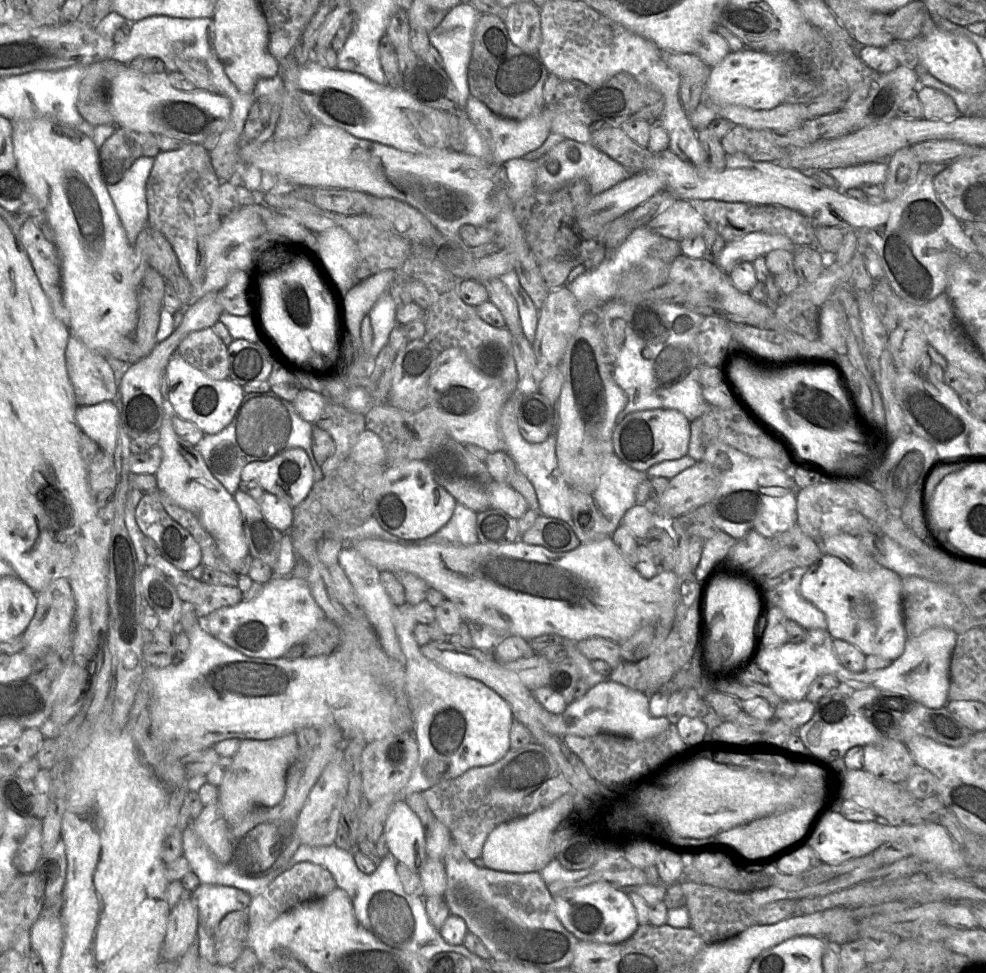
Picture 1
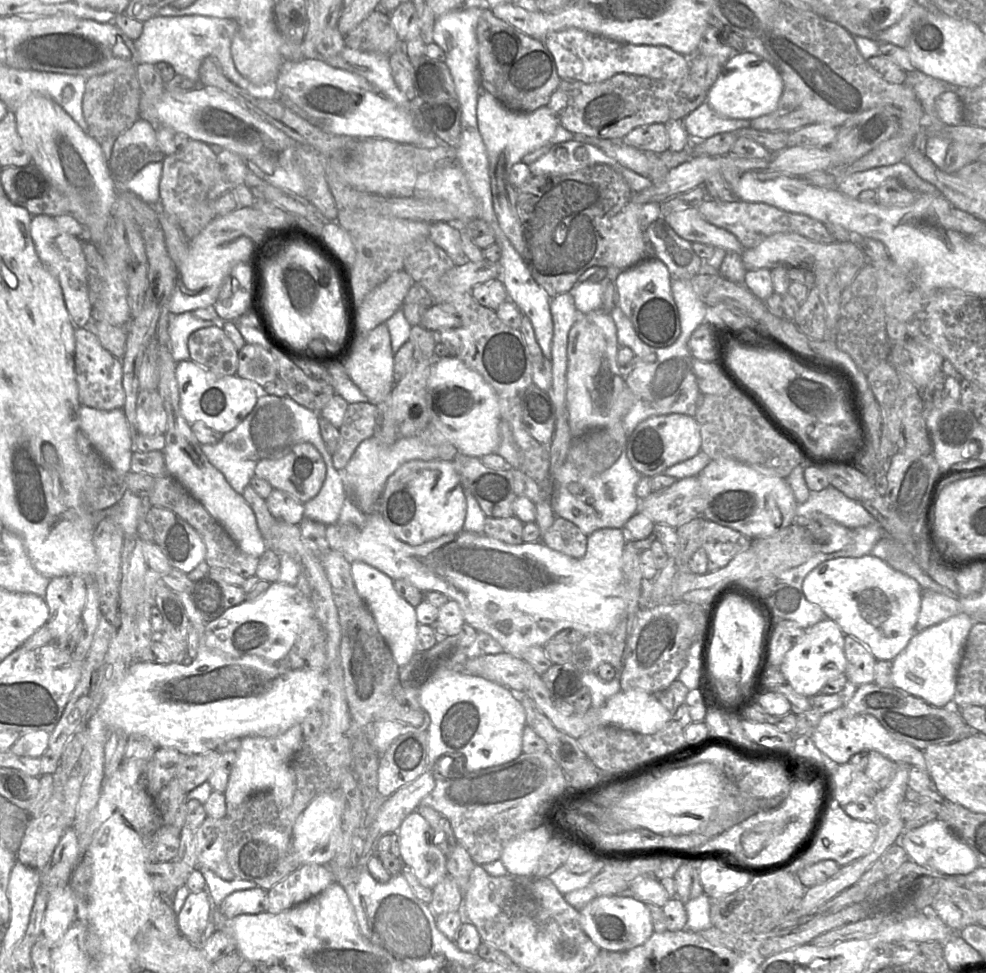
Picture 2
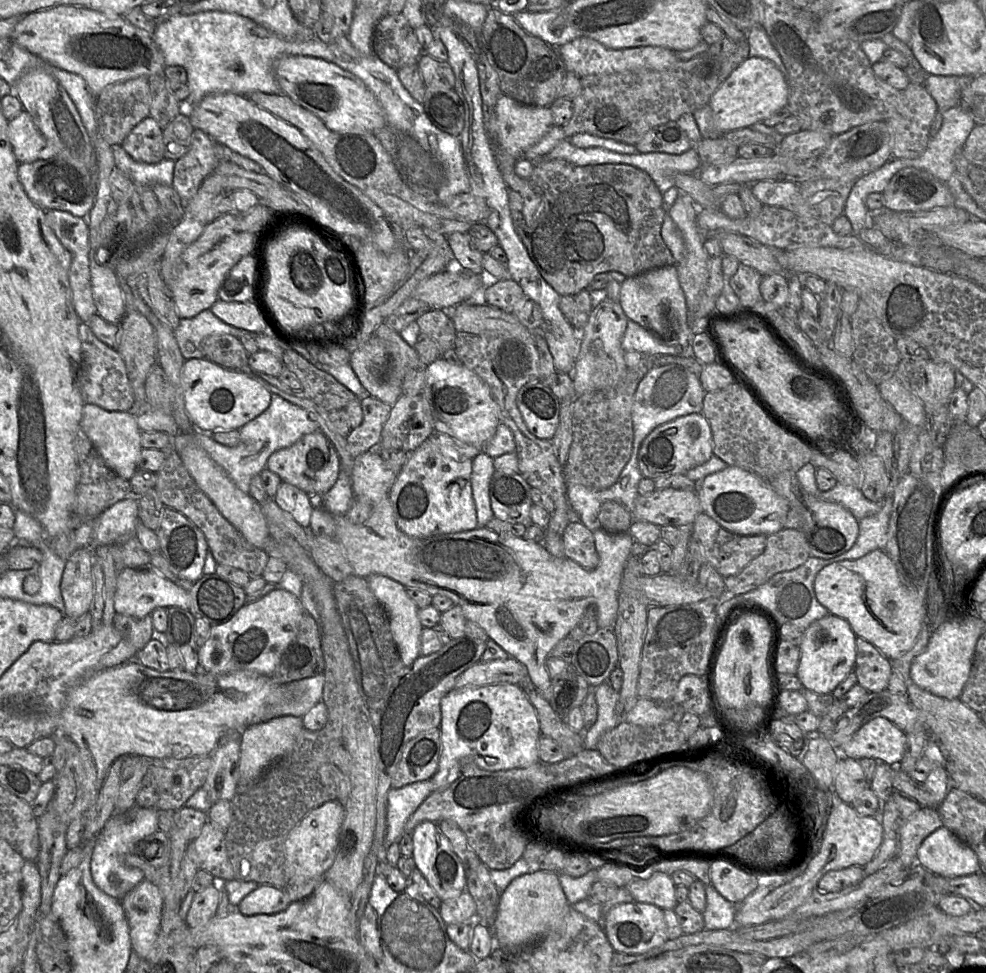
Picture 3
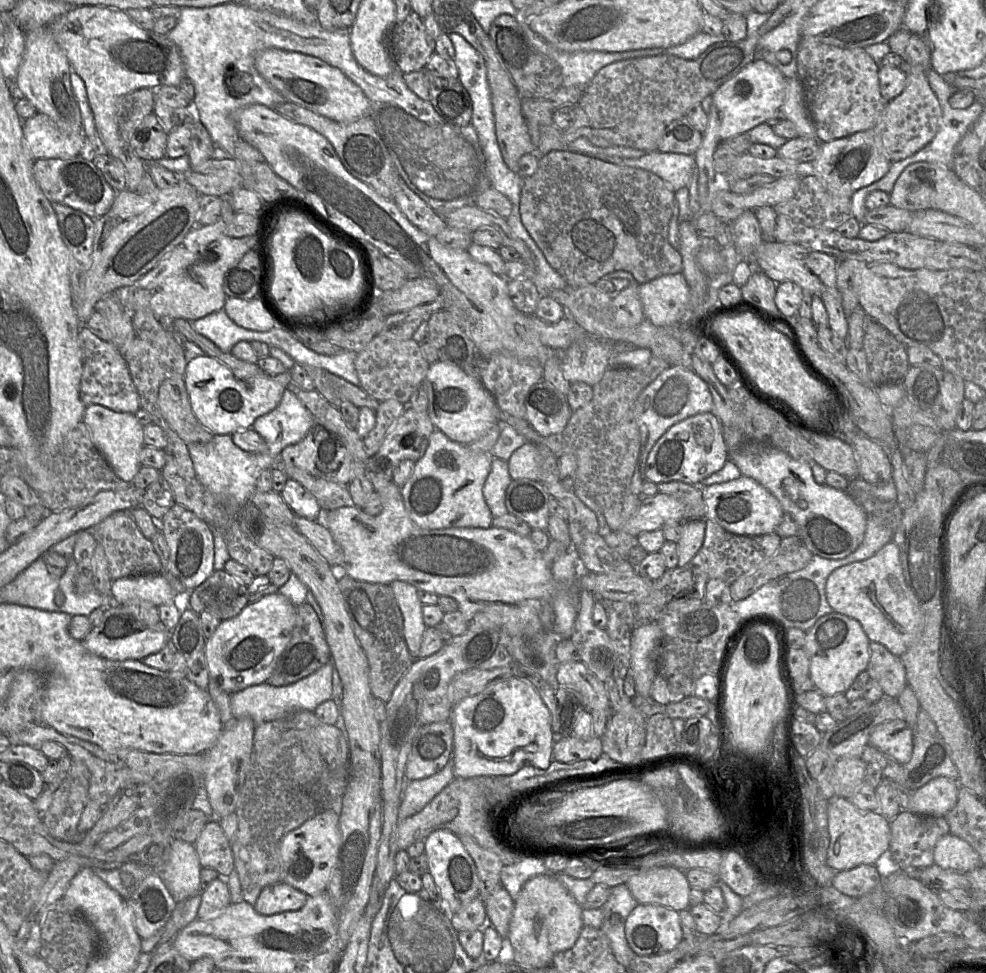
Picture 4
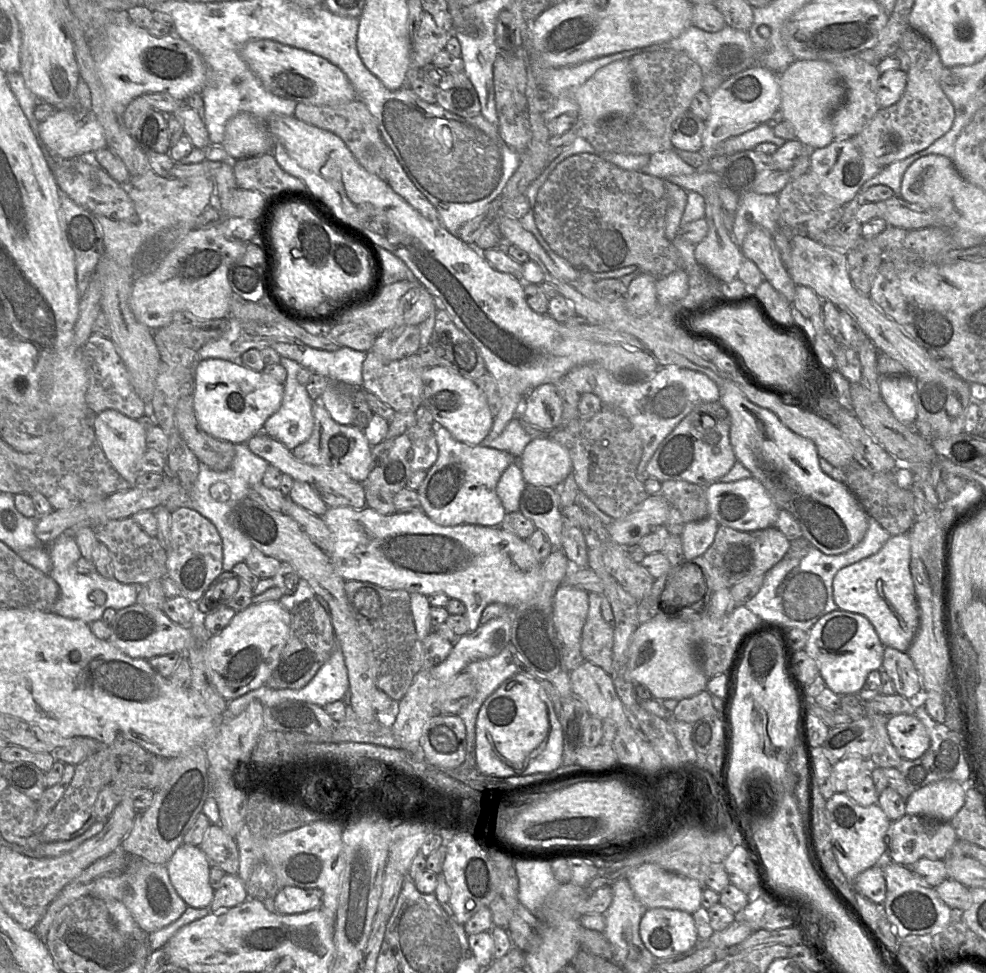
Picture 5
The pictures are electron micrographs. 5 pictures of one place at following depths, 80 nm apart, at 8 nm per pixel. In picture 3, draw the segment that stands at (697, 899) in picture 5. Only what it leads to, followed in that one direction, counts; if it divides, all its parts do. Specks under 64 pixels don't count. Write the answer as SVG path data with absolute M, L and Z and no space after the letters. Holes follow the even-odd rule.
M655 873L648 879L637 879L626 888L634 901L653 904L663 910L673 910L679 903L676 899L674 883L670 874Z

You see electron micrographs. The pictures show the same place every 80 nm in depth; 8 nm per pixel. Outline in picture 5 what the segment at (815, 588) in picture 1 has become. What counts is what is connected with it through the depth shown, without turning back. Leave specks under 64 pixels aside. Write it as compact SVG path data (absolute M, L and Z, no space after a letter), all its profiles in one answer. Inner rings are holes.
M908 532L894 535L876 554L840 569L833 579L833 598L838 608L865 616L874 626L883 645L901 652L909 649L919 626L919 608L910 570L910 559Z

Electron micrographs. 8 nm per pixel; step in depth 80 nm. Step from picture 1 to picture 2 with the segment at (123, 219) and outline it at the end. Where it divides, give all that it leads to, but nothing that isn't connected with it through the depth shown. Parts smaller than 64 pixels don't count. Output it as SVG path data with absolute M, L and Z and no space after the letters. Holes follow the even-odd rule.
M152 162L145 165L125 183L117 183L117 193L130 191L144 202L156 205L159 202L159 184L162 176L162 162Z

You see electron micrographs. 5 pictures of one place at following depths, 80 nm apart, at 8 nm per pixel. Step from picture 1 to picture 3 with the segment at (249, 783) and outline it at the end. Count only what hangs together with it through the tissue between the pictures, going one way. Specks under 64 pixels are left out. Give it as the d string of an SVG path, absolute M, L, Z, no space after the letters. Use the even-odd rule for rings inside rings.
M282 716L245 729L240 735L238 786L255 780L270 764L289 753L303 730L299 717Z

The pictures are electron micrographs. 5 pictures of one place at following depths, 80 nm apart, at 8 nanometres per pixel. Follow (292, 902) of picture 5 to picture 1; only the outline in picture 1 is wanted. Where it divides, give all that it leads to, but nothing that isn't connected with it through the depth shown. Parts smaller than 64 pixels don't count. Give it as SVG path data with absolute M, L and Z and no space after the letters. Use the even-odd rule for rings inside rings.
M201 883L195 890L188 894L197 907L199 924L210 929L211 931L214 930L214 933L219 922L224 918L225 915L238 910L246 911L253 898L248 893L232 886L205 883Z

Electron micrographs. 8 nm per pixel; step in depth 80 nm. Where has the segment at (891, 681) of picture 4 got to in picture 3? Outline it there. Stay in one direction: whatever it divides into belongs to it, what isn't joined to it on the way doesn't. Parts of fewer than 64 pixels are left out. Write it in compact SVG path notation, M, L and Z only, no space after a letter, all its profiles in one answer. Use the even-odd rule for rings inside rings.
M857 637L856 660L853 669L857 684L870 692L886 690L892 671L891 660L870 642Z

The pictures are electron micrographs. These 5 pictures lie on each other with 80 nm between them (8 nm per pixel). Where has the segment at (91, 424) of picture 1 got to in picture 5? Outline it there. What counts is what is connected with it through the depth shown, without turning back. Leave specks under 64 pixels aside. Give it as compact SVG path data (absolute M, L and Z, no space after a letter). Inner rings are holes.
M106 409L95 415L93 428L101 448L113 468L131 485L137 473L136 465L146 451L146 429L136 419L129 418L116 410Z

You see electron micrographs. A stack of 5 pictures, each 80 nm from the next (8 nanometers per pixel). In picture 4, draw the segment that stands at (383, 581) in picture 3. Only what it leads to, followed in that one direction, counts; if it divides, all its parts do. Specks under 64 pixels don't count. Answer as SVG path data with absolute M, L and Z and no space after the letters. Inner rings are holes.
M393 581L388 585L403 616L403 633L408 650L411 656L417 659L427 628L423 620L423 604L418 598L418 589L403 581Z

